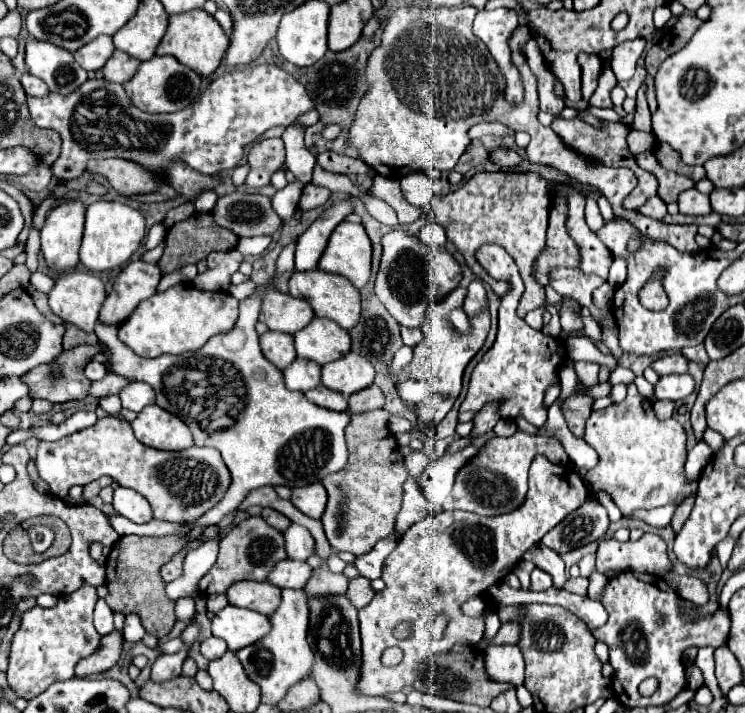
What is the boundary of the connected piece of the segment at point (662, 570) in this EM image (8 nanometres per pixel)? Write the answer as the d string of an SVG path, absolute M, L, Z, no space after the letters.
M650 532L636 542L618 542L614 538L602 540L596 552L596 570L606 572L612 568L664 576L670 572L666 544L658 534Z

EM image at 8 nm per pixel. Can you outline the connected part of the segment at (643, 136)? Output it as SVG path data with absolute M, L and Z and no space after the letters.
M630 130L628 136L626 136L626 142L628 142L628 150L632 154L640 154L644 150L654 148L654 134L640 132L640 130Z

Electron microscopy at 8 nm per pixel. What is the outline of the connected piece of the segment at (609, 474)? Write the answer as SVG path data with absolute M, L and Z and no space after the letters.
M628 384L628 396L604 410L592 412L586 422L584 440L598 452L600 462L584 476L592 492L606 490L622 514L634 508L656 508L674 504L680 506L688 496L696 494L698 480L686 478L686 430L674 418L658 420L650 400L640 396L634 384Z

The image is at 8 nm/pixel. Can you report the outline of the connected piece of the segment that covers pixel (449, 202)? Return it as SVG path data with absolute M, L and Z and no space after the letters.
M478 172L456 192L434 198L428 220L446 228L448 240L454 242L472 272L482 280L488 280L488 274L476 262L476 250L480 246L498 244L514 258L526 286L516 310L524 318L530 310L544 304L544 286L532 278L532 264L546 242L548 202L546 180L536 172Z

